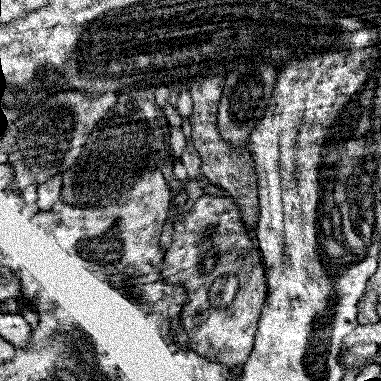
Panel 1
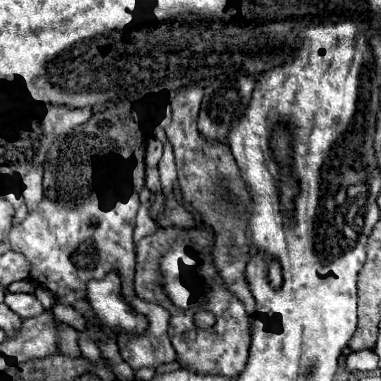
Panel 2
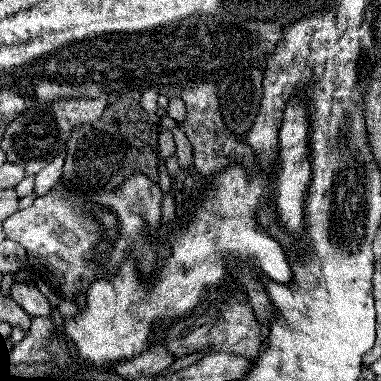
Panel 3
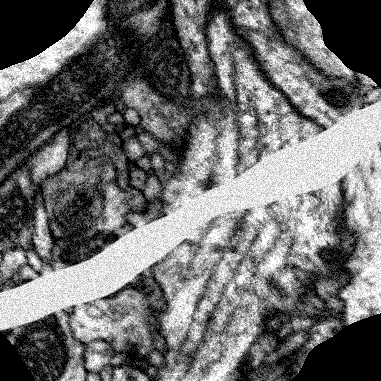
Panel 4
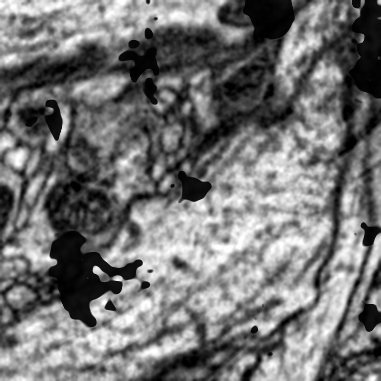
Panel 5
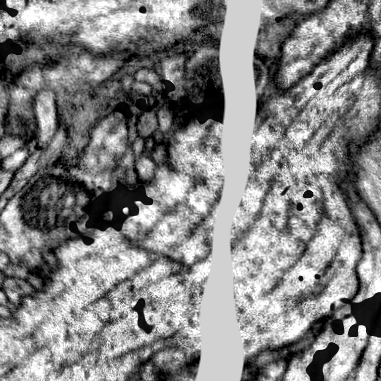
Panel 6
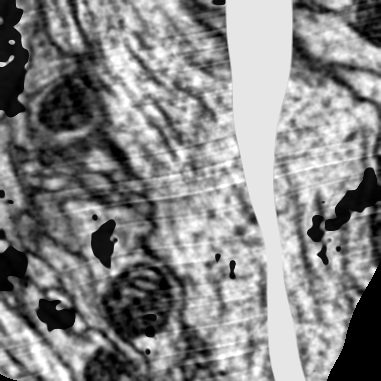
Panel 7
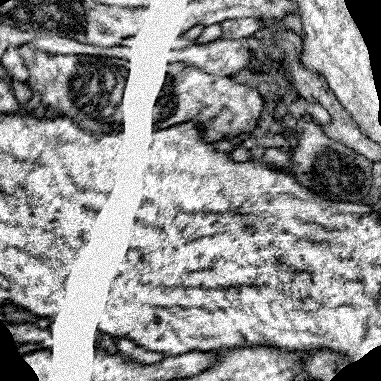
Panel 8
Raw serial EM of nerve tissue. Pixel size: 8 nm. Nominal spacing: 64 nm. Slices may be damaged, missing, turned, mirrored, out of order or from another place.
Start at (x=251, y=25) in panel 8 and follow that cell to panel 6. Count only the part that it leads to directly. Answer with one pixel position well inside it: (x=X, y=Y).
(x=47, y=112)

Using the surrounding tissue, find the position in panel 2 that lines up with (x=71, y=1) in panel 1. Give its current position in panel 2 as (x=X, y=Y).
(x=46, y=32)

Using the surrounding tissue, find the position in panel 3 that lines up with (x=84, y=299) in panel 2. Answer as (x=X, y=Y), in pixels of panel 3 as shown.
(x=89, y=306)

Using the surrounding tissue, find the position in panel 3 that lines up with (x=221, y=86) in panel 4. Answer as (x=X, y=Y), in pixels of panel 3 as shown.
(x=276, y=136)

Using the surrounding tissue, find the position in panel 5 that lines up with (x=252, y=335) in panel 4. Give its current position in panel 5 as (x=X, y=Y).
(x=153, y=350)

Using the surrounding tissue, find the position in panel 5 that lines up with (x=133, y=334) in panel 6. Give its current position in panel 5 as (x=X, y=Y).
(x=138, y=351)

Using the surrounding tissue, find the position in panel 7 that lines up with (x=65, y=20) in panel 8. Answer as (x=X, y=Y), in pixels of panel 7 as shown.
(x=110, y=366)

